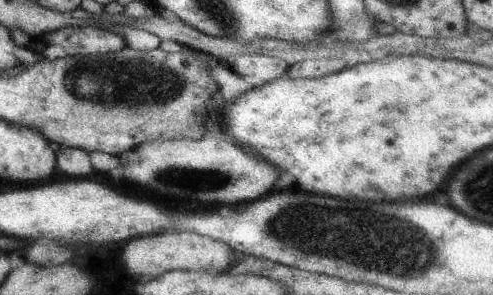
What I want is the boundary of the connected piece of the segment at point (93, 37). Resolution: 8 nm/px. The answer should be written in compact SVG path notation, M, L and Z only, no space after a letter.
M92 26L54 29L50 33L44 33L43 41L46 46L59 45L66 56L74 57L114 53L126 46L120 35Z

